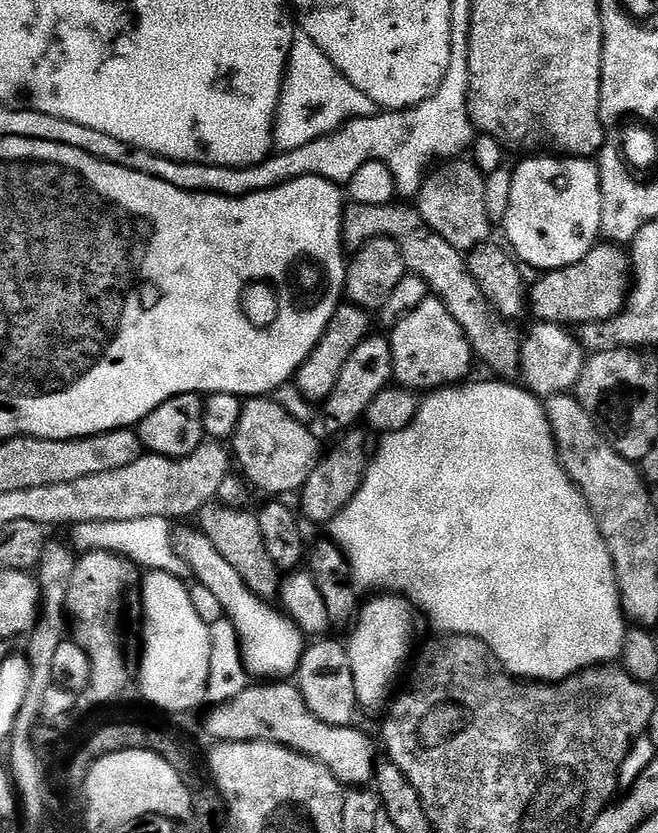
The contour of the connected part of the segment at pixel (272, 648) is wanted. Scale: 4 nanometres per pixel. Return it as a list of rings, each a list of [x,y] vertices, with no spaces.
[[[199,530],[193,532],[184,532],[175,537],[176,553],[183,558],[187,571],[193,572],[196,575],[195,583],[201,588],[205,588],[214,594],[214,598],[218,600],[218,606],[221,613],[227,619],[231,620],[233,627],[236,628],[236,634],[240,638],[240,655],[244,660],[244,669],[247,670],[249,677],[256,678],[288,678],[293,675],[294,668],[288,665],[288,628],[290,632],[290,624],[287,619],[282,618],[279,611],[276,612],[265,601],[261,600],[259,596],[252,595],[252,592],[245,587],[244,583],[238,578],[236,571],[228,562],[226,558],[222,558],[222,554],[218,554],[210,542],[205,538],[204,533]]]

